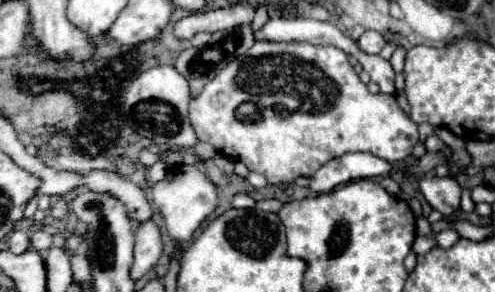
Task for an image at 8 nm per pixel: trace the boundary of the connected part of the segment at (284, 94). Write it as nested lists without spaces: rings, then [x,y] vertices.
[[[255,41],[255,45],[249,49],[247,55],[233,59],[227,65],[227,79],[213,79],[205,85],[205,89],[201,91],[199,97],[195,97],[189,105],[189,121],[197,133],[199,141],[207,141],[211,143],[219,153],[231,157],[231,159],[239,159],[243,165],[247,165],[249,171],[261,173],[267,177],[267,181],[271,185],[289,185],[293,183],[297,177],[311,177],[323,163],[341,157],[345,153],[353,153],[353,151],[367,151],[373,153],[381,159],[387,159],[391,163],[395,161],[403,161],[405,157],[411,155],[413,147],[419,141],[419,131],[417,125],[401,111],[395,95],[385,95],[385,93],[369,93],[369,89],[361,83],[361,79],[357,77],[357,73],[353,71],[353,65],[347,59],[347,53],[343,53],[337,47],[315,47],[309,43],[271,43],[271,41]]]

